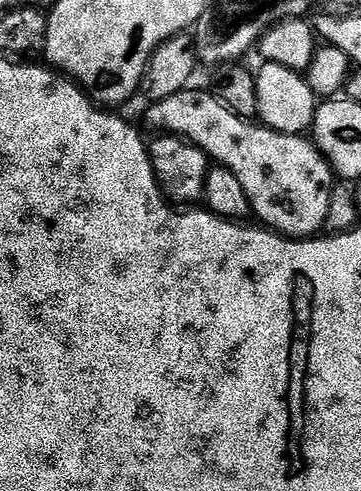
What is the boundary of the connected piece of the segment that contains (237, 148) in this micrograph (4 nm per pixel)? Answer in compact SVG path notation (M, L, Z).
M190 86L179 94L171 94L171 98L163 98L148 105L149 109L145 112L145 124L153 131L153 134L168 134L171 136L180 136L194 144L197 148L201 148L207 153L210 161L214 165L231 170L231 174L235 174L235 178L239 178L239 183L243 185L243 190L247 190L247 198L252 215L258 216L260 223L269 231L278 233L290 238L313 238L318 235L325 227L325 219L327 218L327 206L331 206L331 194L335 183L335 173L329 164L325 161L325 155L317 149L317 145L312 139L306 138L304 135L289 136L286 132L277 132L273 128L266 128L260 122L250 122L248 119L241 117L239 114L232 112L223 101L219 99L212 91L200 92L197 86Z

